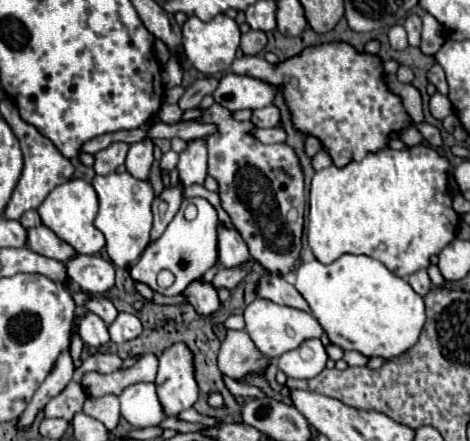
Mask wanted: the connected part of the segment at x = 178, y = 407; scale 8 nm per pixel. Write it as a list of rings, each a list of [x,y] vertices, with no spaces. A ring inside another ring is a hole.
[[[174,344],[160,356],[156,392],[166,416],[178,416],[196,402],[198,386],[186,344]]]

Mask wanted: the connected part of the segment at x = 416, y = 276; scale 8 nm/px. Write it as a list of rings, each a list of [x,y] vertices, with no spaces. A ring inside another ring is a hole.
[[[418,270],[418,272],[410,274],[406,280],[408,280],[408,284],[414,288],[414,292],[418,292],[420,296],[426,296],[428,290],[430,290],[430,286],[432,286],[426,270]]]

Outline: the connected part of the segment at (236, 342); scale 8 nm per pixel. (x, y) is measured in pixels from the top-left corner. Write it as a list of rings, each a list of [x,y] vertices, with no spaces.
[[[228,330],[218,352],[218,368],[222,374],[238,380],[248,372],[260,370],[262,354],[244,330]]]

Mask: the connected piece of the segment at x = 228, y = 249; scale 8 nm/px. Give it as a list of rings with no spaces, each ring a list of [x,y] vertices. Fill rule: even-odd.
[[[222,222],[218,224],[218,262],[224,268],[238,266],[250,260],[248,246],[244,244],[242,236],[238,236],[236,228],[226,228]]]

